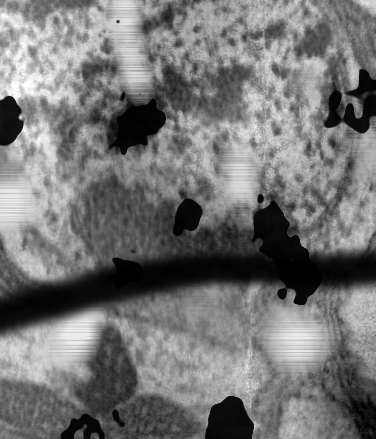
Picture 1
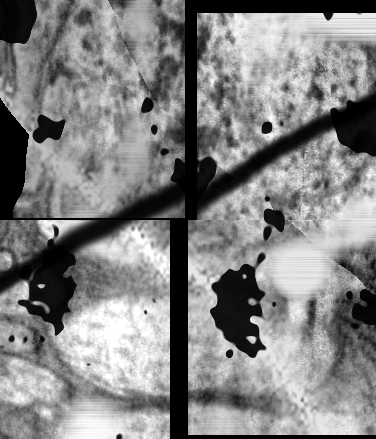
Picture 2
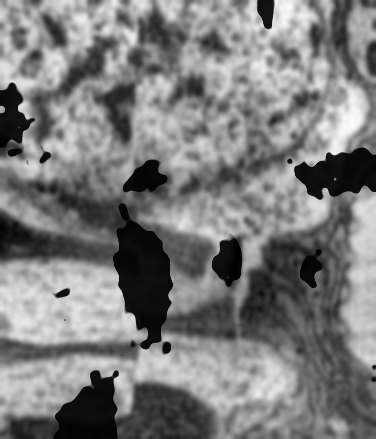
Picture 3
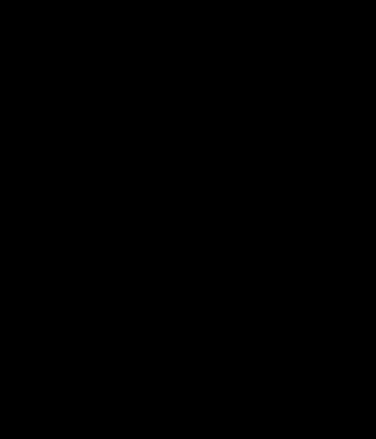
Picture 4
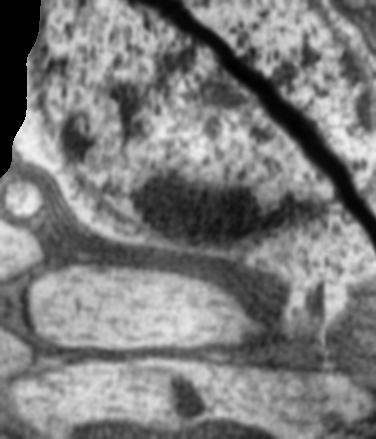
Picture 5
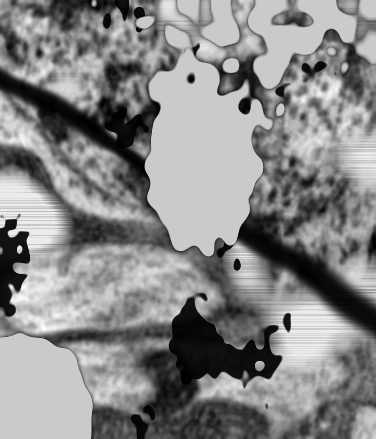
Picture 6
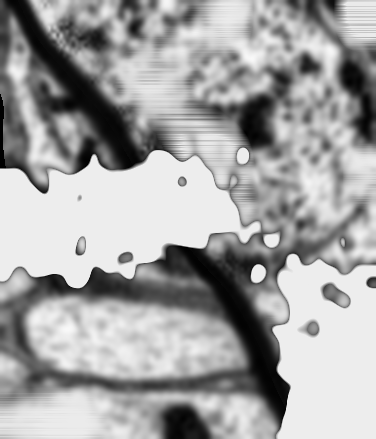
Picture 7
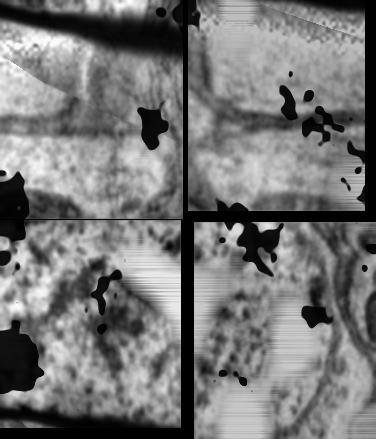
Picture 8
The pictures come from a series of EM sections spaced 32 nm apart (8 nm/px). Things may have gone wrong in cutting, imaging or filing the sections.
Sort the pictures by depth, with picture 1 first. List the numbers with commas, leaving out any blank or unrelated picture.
1, 6, 7, 5, 8, 3, 2

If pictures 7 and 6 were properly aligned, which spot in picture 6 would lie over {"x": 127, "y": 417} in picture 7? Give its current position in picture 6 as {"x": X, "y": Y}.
{"x": 121, "y": 370}

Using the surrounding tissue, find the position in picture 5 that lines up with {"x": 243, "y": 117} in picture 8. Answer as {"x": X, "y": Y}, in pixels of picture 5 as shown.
{"x": 72, "y": 352}

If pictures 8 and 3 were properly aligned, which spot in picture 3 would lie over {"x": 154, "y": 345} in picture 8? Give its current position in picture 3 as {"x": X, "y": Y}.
{"x": 168, "y": 86}

